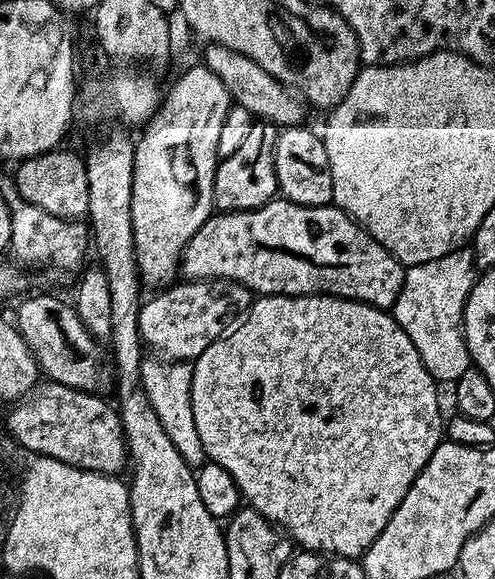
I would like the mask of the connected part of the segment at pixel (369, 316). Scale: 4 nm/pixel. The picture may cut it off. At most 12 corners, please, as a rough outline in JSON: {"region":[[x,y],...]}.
{"region":[[265,295],[197,357],[243,502],[363,556],[442,442],[387,310]]}

